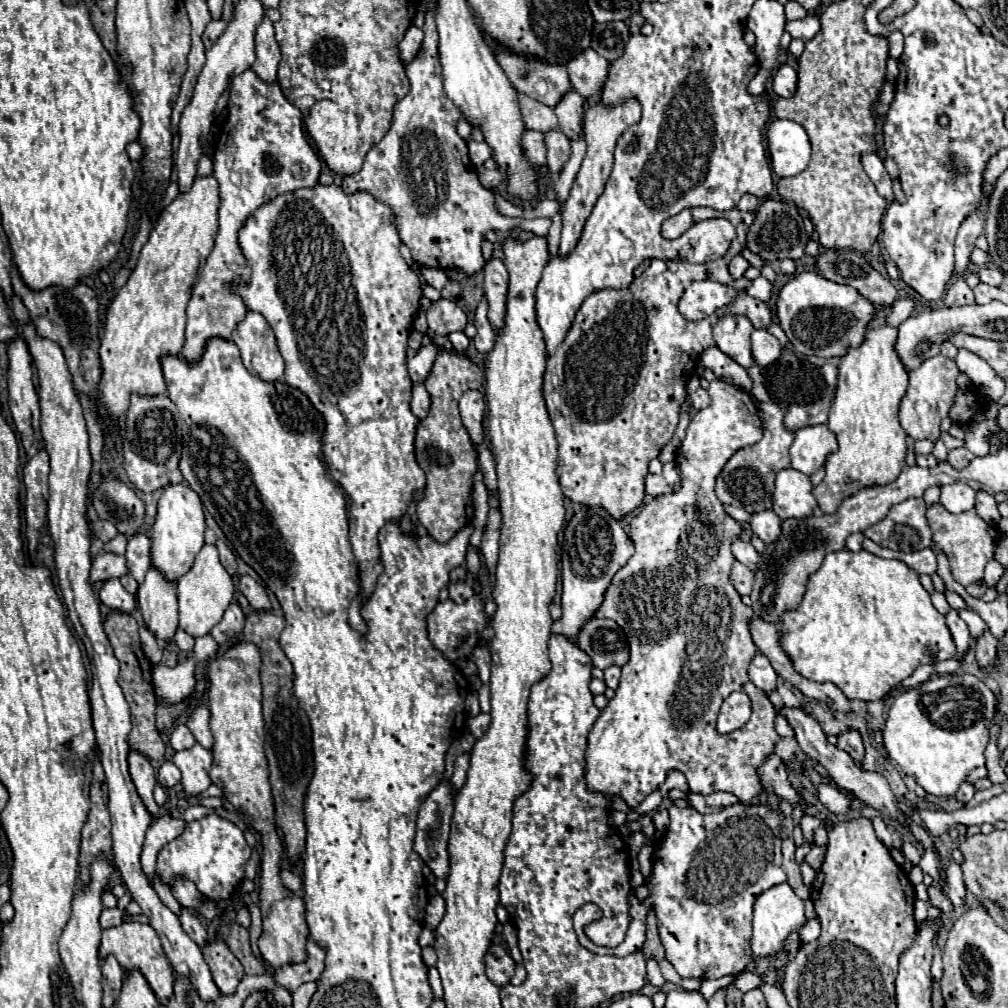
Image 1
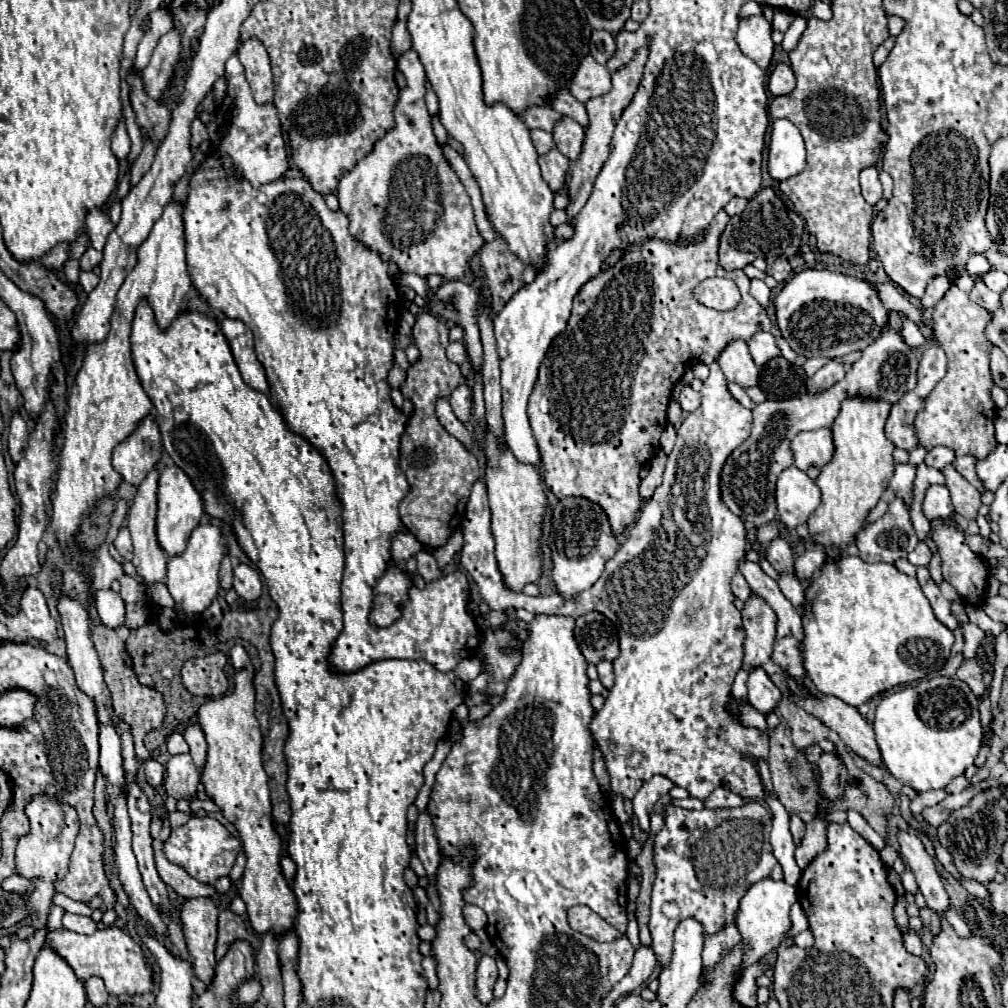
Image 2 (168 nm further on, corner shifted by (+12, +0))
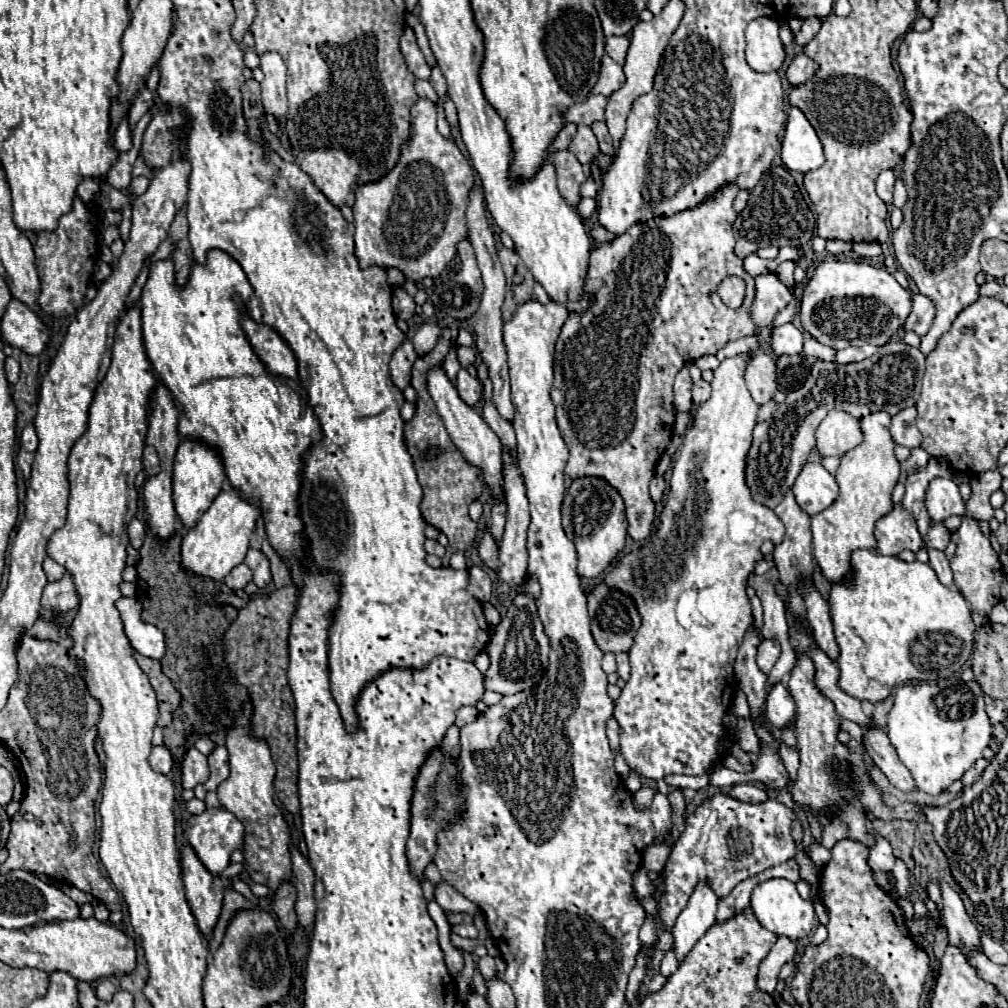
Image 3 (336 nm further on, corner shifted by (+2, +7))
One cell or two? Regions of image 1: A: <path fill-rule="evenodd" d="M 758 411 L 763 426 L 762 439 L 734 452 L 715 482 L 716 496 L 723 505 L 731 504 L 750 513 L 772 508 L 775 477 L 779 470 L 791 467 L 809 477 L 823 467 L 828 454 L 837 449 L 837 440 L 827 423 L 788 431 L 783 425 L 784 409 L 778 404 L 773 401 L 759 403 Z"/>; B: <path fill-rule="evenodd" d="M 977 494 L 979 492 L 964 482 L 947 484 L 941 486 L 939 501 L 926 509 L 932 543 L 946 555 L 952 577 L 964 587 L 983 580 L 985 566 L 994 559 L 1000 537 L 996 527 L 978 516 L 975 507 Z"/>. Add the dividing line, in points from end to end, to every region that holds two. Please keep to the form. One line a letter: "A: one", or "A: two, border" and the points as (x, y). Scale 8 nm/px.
A: two, border (793, 431), (792, 440), (788, 448), (790, 466)
B: two, border (939, 501), (949, 511), (954, 513), (966, 511), (974, 507)

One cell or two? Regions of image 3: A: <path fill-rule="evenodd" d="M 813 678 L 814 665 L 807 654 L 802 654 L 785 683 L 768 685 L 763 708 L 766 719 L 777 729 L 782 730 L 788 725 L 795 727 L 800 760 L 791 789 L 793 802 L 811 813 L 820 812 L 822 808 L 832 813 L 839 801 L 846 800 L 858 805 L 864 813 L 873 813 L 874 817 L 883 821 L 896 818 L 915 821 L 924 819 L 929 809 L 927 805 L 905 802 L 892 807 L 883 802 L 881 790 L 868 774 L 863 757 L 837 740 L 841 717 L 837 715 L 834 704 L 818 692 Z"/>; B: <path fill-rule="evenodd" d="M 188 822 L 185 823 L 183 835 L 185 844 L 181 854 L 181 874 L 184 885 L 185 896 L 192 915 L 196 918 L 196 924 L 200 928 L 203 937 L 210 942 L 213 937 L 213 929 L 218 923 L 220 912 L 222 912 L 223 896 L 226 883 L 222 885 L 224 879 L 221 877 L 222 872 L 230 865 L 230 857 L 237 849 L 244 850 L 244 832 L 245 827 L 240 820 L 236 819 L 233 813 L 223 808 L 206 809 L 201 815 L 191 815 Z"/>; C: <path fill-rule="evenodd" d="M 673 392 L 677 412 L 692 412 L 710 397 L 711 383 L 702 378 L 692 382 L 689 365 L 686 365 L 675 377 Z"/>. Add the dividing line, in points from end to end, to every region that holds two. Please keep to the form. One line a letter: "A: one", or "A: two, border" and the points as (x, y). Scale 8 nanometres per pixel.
A: two, border (785, 682), (796, 709), (796, 716), (792, 724)
B: two, border (186, 842), (197, 858), (213, 874), (220, 876)
C: two, border (693, 382), (690, 387), (690, 395), (692, 404), (695, 407)

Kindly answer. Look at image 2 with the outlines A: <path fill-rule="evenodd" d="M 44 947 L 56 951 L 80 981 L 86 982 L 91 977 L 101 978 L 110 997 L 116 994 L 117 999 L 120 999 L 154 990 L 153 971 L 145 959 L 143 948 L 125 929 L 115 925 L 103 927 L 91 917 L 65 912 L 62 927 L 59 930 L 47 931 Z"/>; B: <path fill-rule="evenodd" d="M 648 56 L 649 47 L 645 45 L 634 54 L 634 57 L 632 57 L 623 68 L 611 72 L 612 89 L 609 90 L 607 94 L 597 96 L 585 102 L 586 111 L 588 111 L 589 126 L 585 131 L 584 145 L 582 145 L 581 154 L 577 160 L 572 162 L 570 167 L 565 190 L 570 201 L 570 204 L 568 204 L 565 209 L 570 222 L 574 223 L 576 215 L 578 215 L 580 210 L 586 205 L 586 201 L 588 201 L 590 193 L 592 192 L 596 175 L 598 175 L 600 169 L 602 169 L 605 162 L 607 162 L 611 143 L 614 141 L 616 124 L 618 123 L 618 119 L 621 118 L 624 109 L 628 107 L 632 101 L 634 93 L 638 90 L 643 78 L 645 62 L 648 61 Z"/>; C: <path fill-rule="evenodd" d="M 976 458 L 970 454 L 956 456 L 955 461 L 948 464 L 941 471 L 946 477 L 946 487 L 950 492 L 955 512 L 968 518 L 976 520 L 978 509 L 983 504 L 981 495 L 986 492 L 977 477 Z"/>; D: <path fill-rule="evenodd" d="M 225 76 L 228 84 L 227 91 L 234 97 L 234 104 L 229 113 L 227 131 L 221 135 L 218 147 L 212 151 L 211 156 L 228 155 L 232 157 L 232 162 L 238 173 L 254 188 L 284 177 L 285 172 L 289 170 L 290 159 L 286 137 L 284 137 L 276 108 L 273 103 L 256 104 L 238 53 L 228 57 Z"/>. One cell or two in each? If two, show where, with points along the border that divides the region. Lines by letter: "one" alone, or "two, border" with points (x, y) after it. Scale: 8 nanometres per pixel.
A: two, border (99, 925), (92, 933), (88, 934), (78, 933), (62, 927)
B: one
C: two, border (952, 463), (954, 468), (981, 494)
D: one

